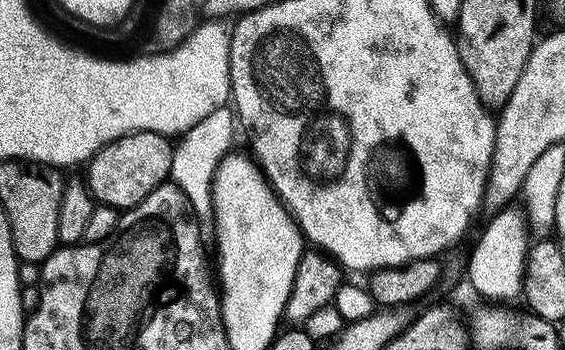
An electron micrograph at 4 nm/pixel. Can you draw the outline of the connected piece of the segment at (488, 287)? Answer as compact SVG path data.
M517 208L497 210L479 236L479 243L465 262L465 274L471 277L471 286L480 294L480 299L495 304L511 304L523 293L523 273L527 264L529 231L524 211Z

